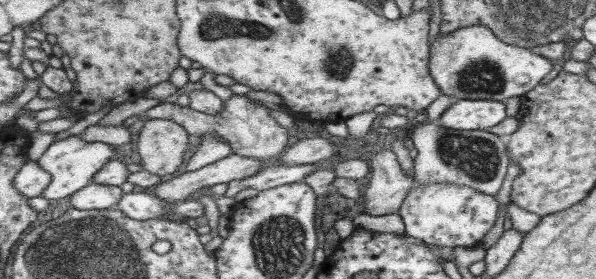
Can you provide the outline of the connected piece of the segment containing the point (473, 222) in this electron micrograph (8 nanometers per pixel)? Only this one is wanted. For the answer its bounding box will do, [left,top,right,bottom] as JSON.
[391,141,497,247]

